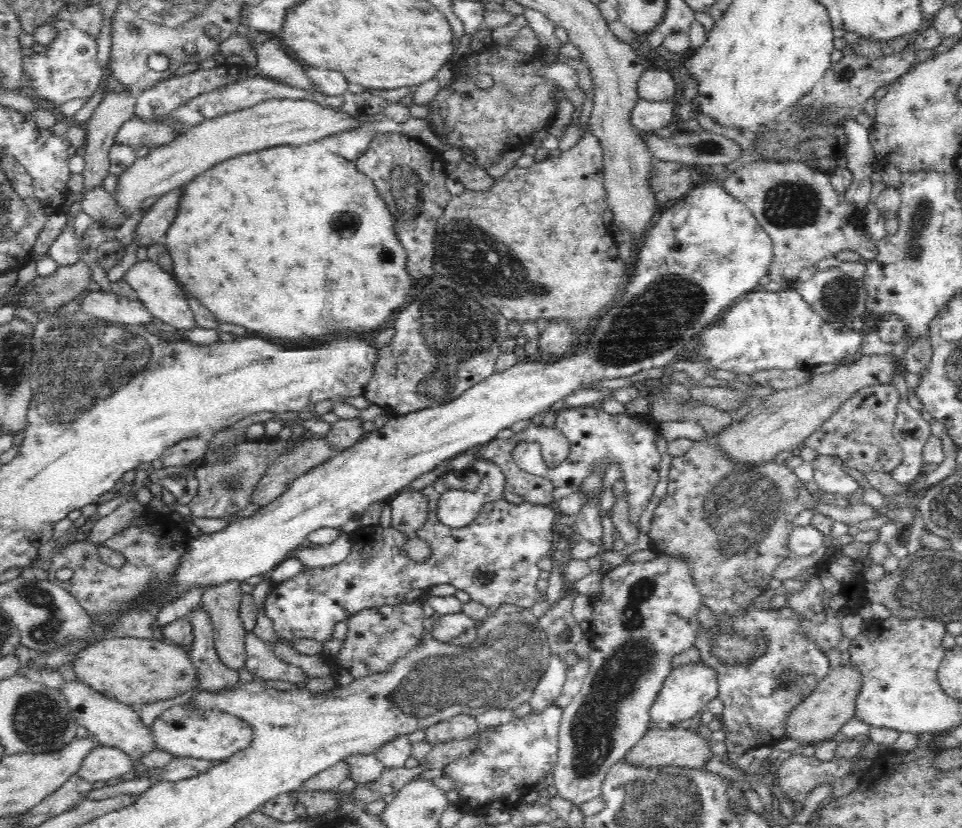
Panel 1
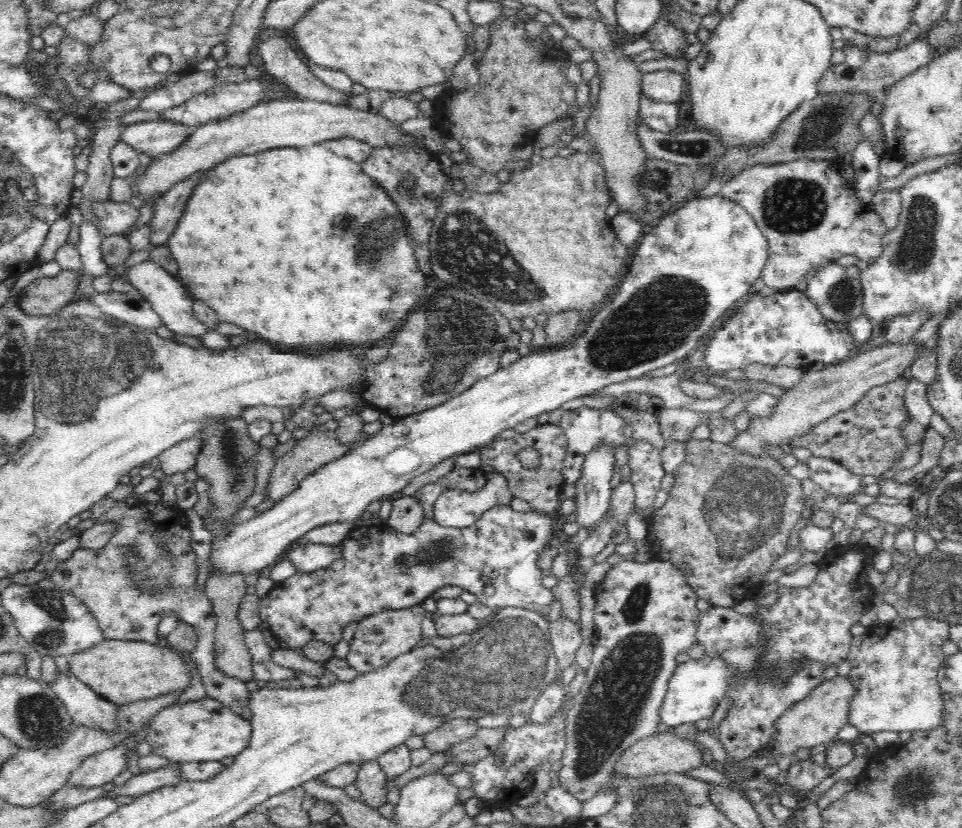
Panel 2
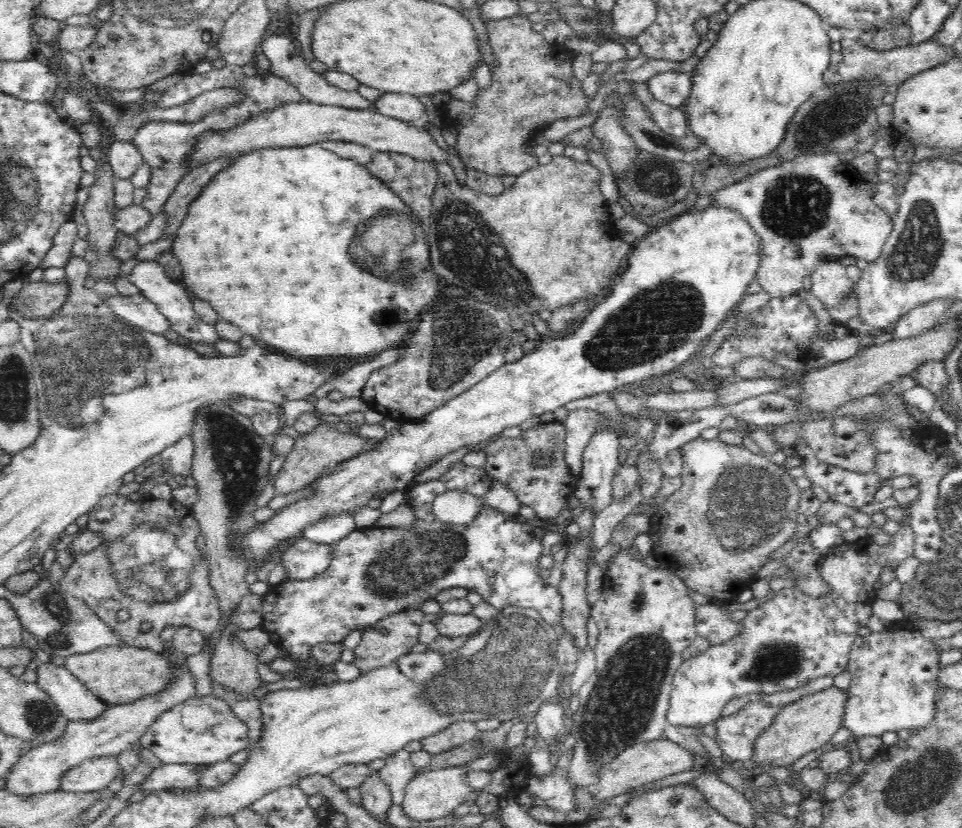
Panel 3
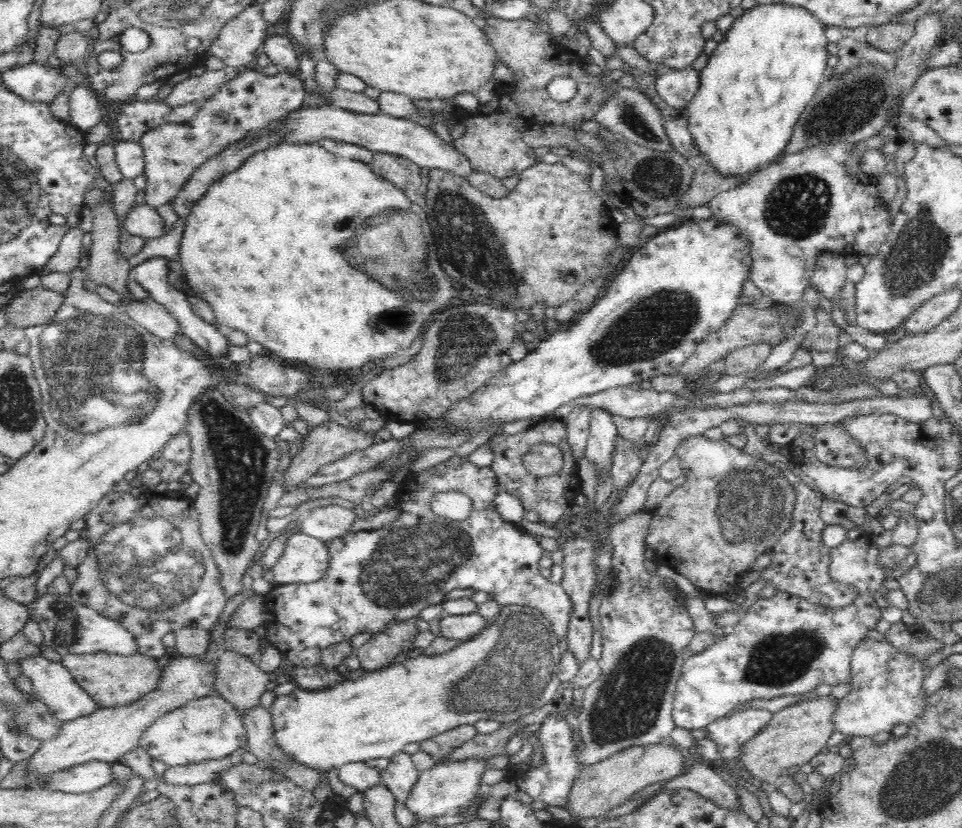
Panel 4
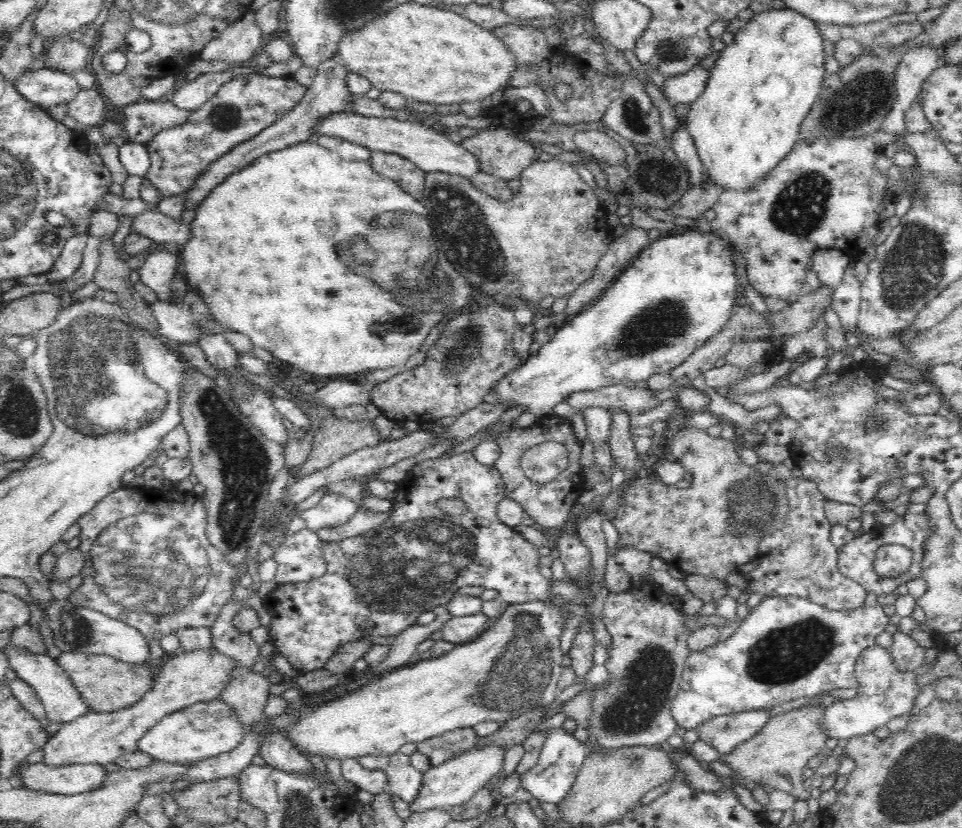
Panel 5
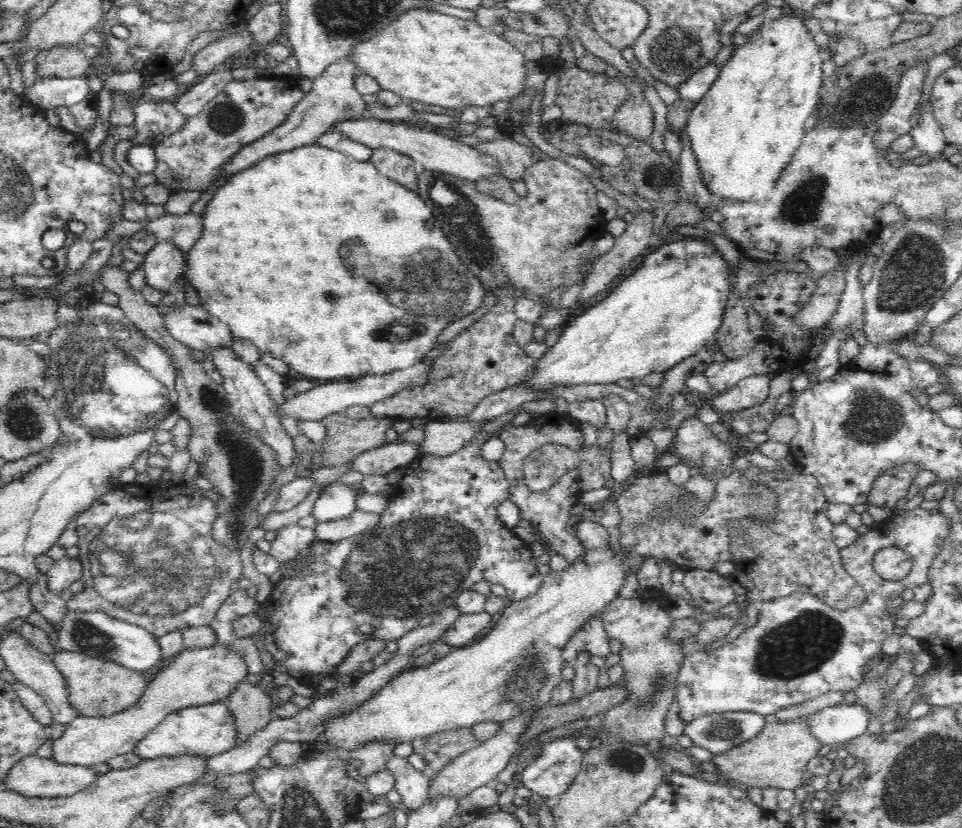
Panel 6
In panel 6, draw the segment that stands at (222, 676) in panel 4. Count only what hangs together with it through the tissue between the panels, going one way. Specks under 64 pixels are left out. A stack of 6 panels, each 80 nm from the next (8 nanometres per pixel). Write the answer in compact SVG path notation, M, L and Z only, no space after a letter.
M246 678L223 701L232 711L236 721L238 746L267 727L274 717L270 711L272 701L268 688L258 682L250 683Z

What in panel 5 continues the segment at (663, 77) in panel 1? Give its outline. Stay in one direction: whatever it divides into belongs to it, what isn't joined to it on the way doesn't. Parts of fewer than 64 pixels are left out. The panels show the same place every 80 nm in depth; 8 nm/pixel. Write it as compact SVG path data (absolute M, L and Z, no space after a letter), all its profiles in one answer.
M696 65L684 74L665 77L660 88L673 106L690 104L702 94L706 80L708 80L708 70Z

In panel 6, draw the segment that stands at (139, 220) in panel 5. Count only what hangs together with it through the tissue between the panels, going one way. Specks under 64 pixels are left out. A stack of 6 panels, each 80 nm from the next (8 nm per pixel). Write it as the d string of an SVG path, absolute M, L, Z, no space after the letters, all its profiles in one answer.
M167 212L156 218L146 216L142 223L142 229L150 231L158 241L172 242L185 254L202 234L202 217L190 212L182 216L174 216Z

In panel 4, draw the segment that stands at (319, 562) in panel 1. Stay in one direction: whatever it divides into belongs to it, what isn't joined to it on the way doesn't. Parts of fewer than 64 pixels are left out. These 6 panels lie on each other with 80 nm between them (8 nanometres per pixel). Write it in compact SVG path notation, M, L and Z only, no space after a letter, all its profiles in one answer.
M298 533L290 535L285 543L283 555L278 559L272 571L275 574L273 578L274 585L290 584L290 583L309 583L320 580L330 564L328 545L315 537L307 536L306 534Z

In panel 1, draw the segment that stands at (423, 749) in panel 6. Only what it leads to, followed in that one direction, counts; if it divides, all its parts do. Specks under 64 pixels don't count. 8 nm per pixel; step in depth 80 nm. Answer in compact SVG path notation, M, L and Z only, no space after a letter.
M460 713L442 720L424 730L425 739L431 745L452 740L468 739L478 730L477 720L468 714Z

